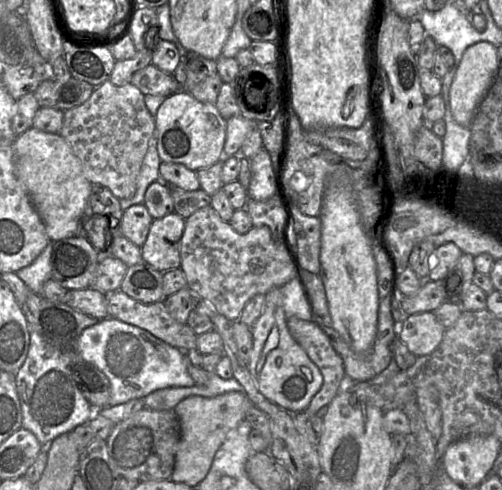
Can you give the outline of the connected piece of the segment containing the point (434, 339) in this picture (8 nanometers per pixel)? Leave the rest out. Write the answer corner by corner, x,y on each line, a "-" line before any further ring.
433,311
418,312
402,322
399,338
414,355
424,356
439,346
445,330

